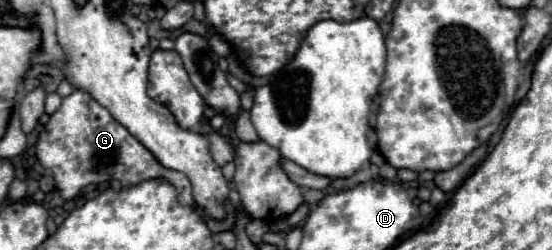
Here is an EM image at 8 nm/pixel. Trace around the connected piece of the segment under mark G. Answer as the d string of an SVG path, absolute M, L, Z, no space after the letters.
M75 90L71 96L63 98L59 110L51 114L37 140L37 160L55 178L55 186L59 188L63 200L73 200L79 196L81 188L89 184L99 186L119 180L123 188L129 188L145 180L165 178L171 186L175 186L179 204L197 208L189 178L181 172L161 166L159 160L109 114L107 108L99 106L87 92L81 90Z

